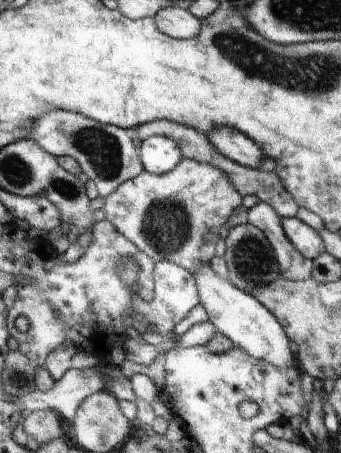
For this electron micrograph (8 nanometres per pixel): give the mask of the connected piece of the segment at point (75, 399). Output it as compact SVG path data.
M97 367L69 369L54 382L50 391L35 390L26 397L17 397L16 400L27 413L51 409L60 412L65 420L72 423L83 400L105 390L105 384L107 376Z

